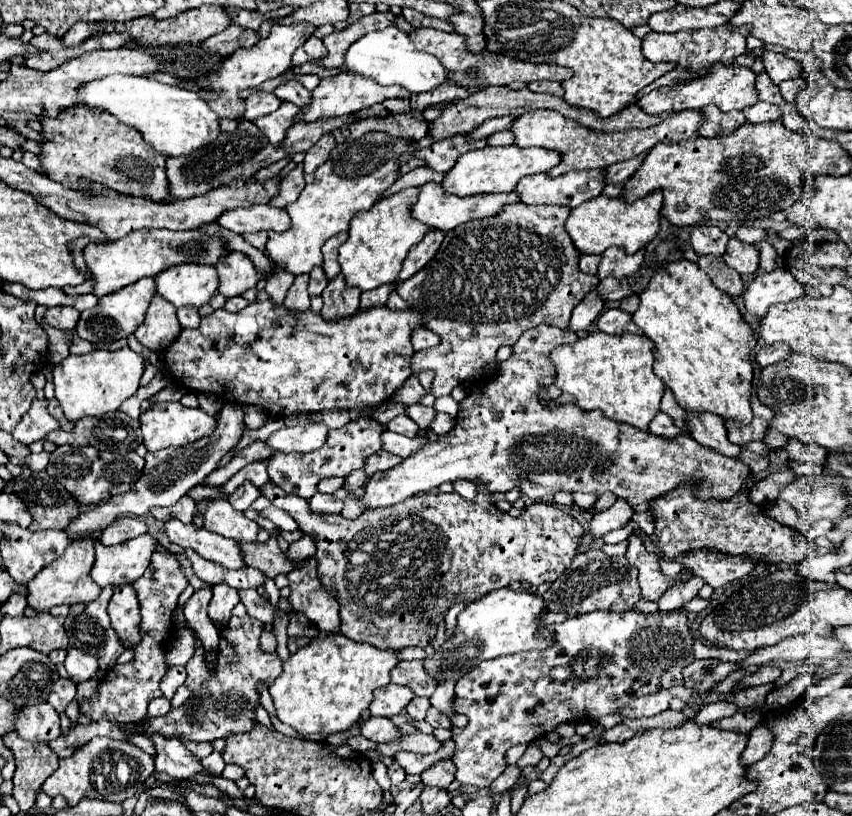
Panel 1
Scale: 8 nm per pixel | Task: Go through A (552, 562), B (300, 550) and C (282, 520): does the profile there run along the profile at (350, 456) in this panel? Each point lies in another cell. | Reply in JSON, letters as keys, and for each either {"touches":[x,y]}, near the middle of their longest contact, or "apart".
{"A":{"touches":[285,490]},"B":"apart","C":"apart"}

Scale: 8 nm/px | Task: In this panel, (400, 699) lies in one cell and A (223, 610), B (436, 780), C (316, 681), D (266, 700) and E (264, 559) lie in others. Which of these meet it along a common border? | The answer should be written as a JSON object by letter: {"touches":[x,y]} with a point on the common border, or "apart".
{"A":"apart","B":"apart","C":{"touches":[374,690]},"D":"apart","E":"apart"}

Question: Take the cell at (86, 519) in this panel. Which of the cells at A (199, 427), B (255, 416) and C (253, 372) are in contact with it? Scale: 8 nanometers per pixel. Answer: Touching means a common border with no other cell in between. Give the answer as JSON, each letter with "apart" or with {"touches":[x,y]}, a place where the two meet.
{"A":{"touches":[188,442]},"B":{"touches":[243,416]},"C":{"touches":[232,403]}}

